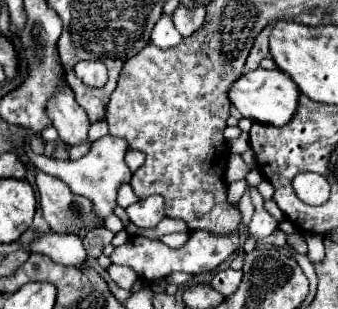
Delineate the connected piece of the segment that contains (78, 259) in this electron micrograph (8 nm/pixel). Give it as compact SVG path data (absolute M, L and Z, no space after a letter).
M54 233L34 237L30 243L32 253L42 253L60 265L80 267L86 261L86 249L74 233Z

